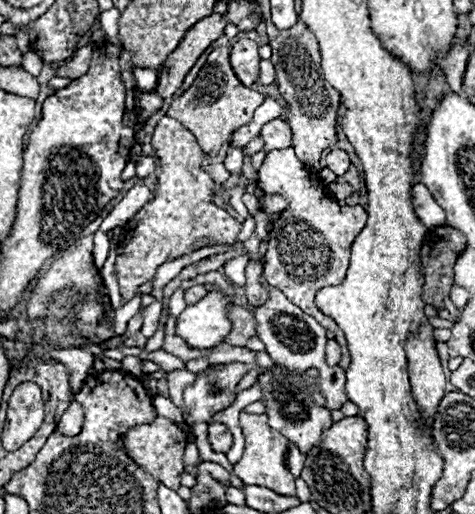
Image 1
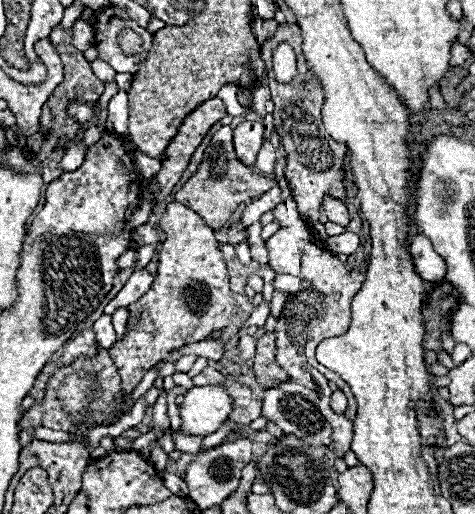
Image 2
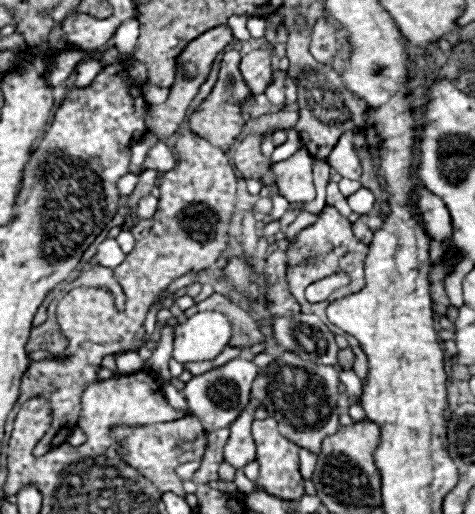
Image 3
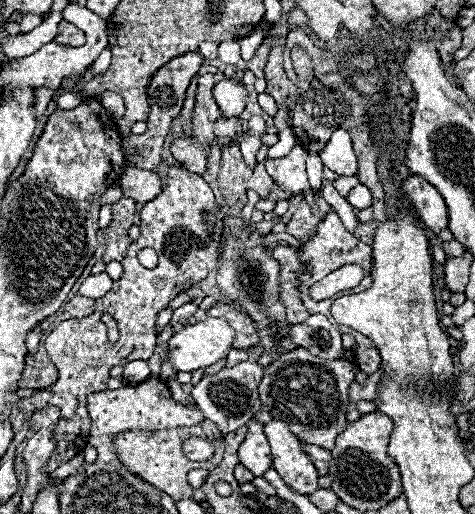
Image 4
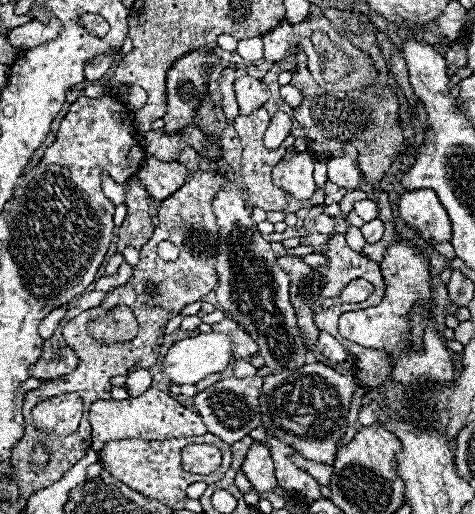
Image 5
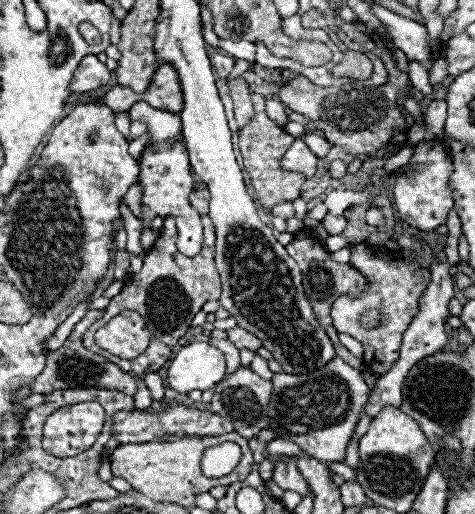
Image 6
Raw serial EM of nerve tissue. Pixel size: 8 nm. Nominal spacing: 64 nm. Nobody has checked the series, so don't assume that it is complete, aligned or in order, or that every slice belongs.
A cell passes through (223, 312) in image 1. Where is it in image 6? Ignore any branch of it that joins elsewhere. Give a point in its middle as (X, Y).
(198, 367)

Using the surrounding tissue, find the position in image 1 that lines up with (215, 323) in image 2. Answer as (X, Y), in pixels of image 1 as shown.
(208, 240)

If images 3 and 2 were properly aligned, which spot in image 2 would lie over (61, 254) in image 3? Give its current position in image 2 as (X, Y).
(54, 330)

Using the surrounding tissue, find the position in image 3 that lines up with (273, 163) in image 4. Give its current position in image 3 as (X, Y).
(277, 161)

